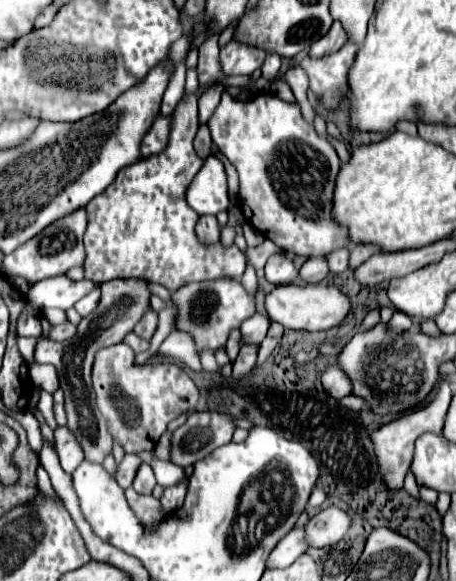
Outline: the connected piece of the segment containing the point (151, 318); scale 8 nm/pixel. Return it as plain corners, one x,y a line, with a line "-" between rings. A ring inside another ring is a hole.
149,309
147,315
135,325
133,331
135,331
139,337
143,337
143,339
151,339
153,333
155,333
155,329
157,329
157,313
155,313
153,309

